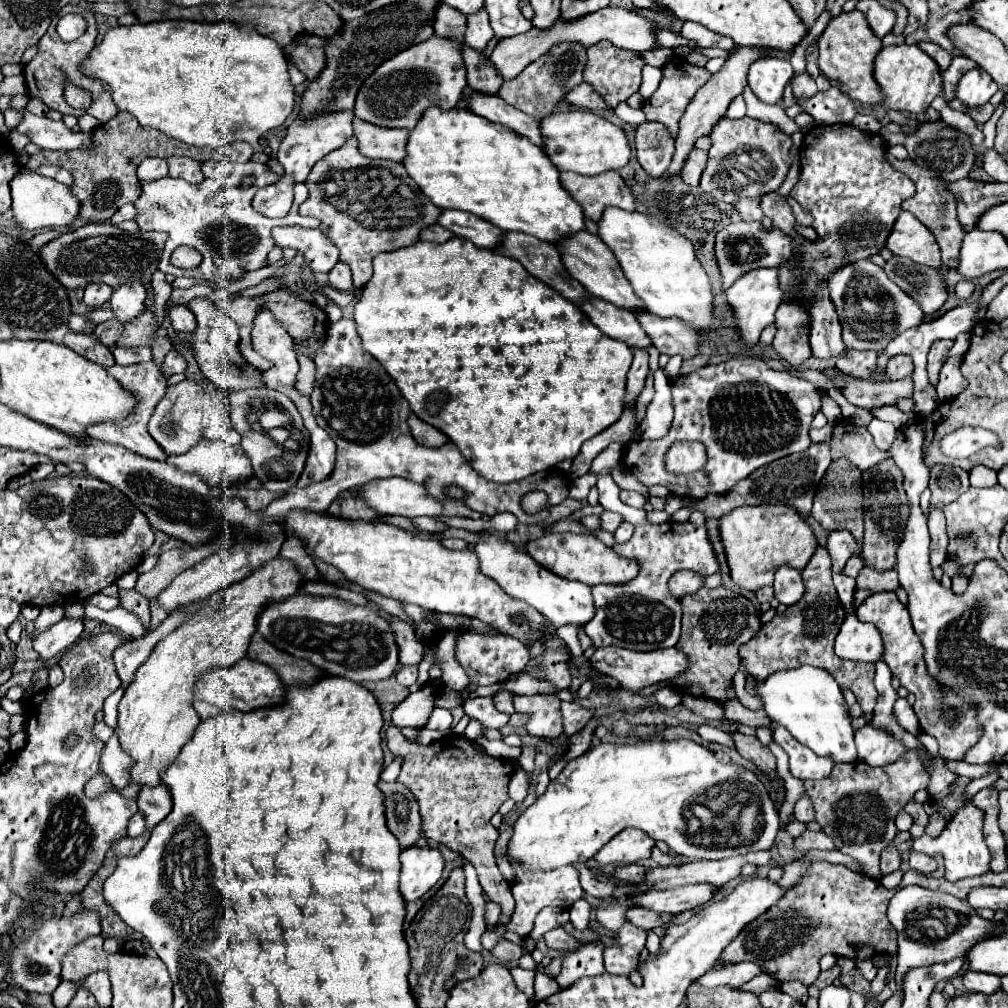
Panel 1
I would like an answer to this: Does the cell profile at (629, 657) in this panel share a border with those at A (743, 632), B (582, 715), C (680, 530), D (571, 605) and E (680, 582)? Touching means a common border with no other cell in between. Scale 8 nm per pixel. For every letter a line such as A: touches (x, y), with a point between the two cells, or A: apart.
A: touches (686, 668)
B: apart
C: touches (635, 650)
D: apart
E: apart

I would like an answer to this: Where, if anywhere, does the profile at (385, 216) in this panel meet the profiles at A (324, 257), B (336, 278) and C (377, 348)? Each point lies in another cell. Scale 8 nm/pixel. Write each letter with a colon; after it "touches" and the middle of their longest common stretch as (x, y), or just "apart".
A: touches (331, 241)
B: touches (351, 272)
C: touches (382, 252)

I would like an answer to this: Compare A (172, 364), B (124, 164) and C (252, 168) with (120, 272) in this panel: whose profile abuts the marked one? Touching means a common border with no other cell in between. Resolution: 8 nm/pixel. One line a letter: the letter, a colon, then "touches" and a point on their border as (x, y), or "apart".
A: apart
B: touches (97, 222)
C: touches (163, 245)

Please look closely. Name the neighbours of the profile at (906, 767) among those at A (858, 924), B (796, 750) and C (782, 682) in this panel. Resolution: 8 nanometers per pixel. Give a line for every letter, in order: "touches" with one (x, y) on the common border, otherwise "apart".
A: touches (870, 876)
B: touches (822, 778)
C: touches (846, 762)

